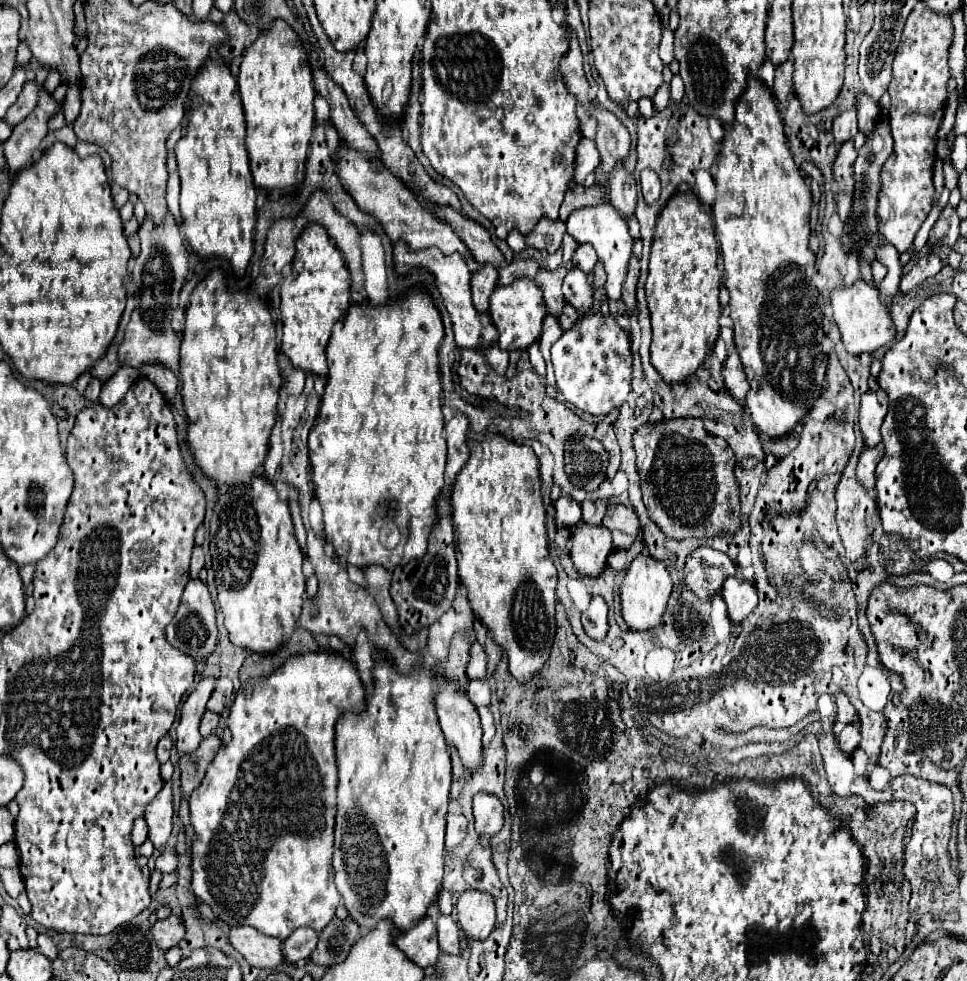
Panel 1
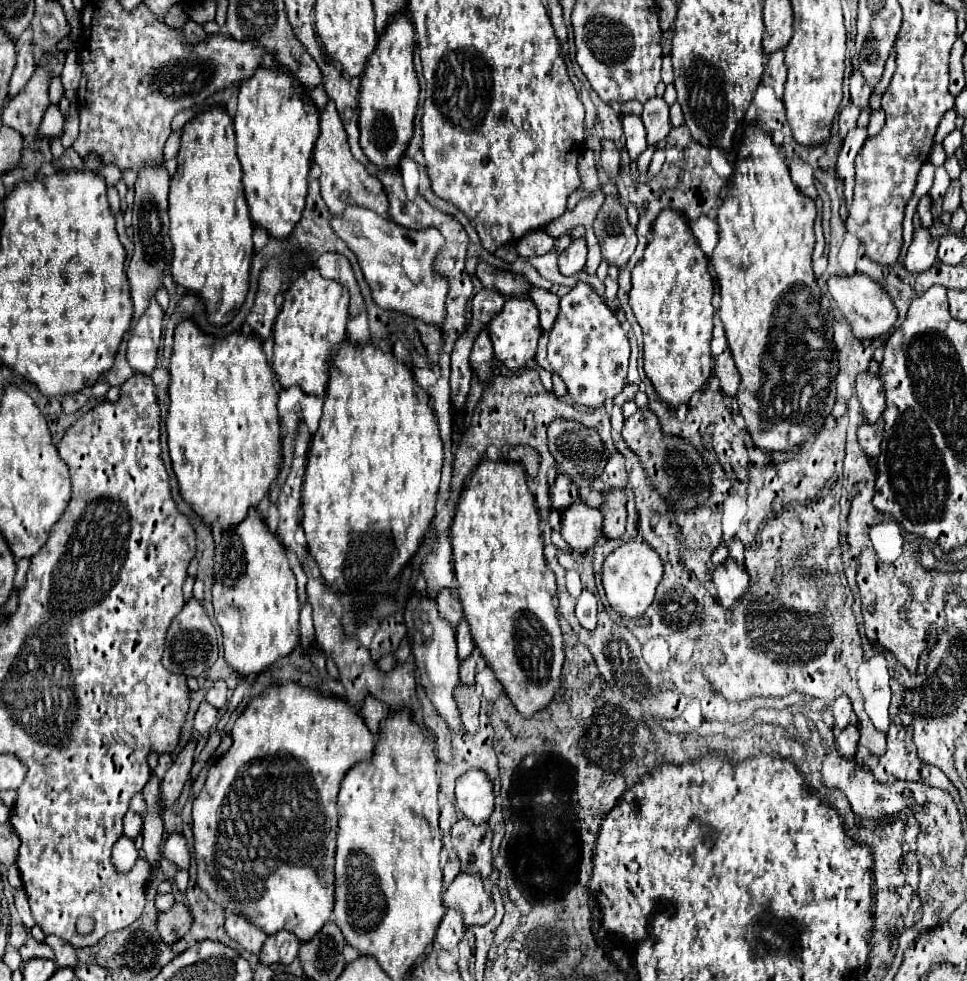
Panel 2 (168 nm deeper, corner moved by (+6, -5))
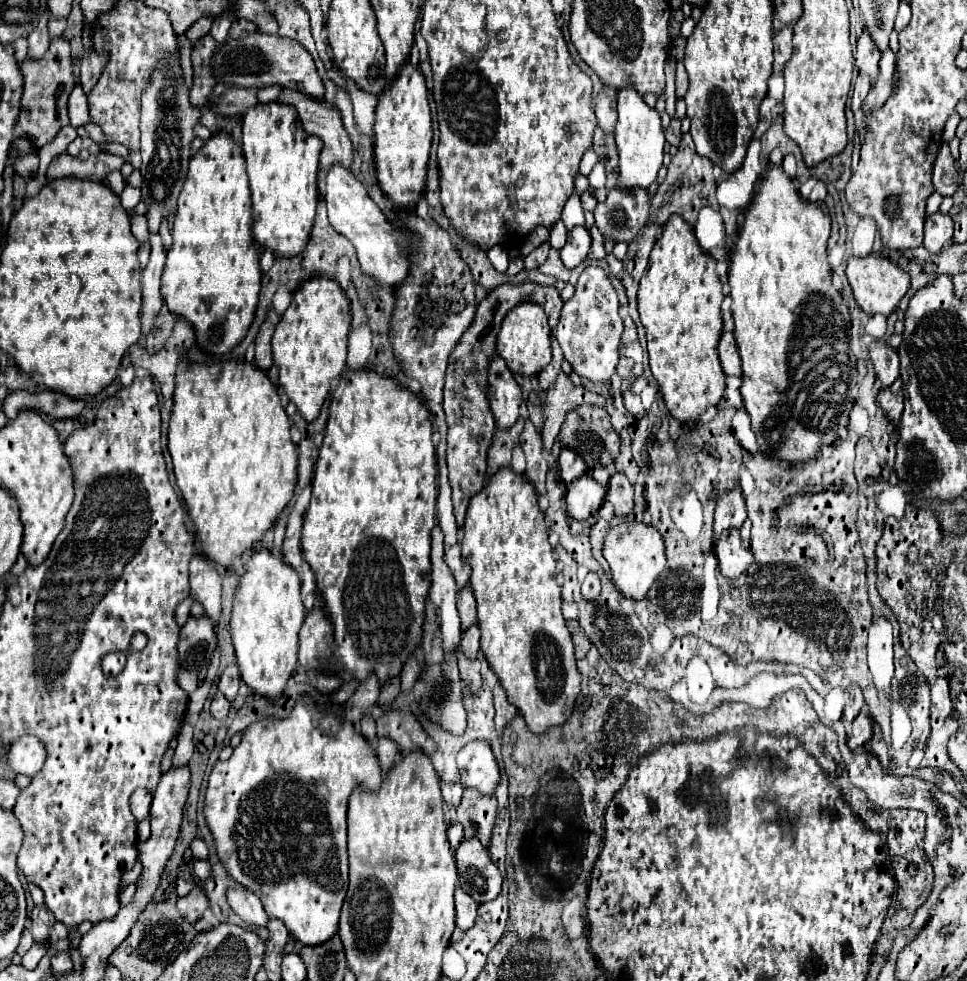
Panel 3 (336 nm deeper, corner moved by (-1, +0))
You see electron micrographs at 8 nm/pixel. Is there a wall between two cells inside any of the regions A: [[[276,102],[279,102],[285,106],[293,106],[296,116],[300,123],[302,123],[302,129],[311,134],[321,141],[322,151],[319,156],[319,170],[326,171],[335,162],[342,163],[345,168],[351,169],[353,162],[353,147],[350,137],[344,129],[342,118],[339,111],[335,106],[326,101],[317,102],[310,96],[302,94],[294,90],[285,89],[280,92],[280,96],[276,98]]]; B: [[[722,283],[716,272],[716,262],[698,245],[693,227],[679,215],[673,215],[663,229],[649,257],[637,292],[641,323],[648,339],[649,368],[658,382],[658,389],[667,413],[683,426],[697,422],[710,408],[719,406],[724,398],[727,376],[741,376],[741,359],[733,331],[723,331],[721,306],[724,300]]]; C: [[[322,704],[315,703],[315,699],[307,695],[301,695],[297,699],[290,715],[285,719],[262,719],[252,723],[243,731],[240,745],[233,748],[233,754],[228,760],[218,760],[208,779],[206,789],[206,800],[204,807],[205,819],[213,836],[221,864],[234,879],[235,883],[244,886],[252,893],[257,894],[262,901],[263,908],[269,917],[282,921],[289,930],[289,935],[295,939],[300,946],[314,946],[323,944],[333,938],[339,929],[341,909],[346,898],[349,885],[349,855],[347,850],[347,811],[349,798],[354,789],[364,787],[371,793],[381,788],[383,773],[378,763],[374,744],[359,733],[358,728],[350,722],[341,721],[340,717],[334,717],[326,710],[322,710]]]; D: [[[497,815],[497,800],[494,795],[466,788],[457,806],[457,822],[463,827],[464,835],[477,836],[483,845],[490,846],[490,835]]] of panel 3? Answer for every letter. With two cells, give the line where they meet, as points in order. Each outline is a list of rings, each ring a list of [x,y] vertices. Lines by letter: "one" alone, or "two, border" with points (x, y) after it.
A: one
B: two, border (723, 331), (717, 343), (717, 354), (721, 368), (727, 375)
C: one
D: one

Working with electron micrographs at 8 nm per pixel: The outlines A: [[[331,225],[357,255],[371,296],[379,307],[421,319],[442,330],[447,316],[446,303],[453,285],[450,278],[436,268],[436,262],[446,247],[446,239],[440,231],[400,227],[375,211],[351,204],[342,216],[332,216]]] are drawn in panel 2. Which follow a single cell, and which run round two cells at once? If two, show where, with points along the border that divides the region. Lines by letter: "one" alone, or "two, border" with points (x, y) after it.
A: one

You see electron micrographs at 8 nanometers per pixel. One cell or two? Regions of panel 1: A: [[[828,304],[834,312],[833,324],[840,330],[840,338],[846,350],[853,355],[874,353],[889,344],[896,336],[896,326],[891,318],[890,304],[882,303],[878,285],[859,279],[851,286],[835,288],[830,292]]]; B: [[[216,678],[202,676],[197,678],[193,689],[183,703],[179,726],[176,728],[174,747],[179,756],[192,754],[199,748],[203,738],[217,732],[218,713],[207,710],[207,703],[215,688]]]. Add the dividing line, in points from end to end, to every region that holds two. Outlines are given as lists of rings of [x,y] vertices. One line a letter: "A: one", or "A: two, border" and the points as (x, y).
A: one
B: two, border (207, 710), (202, 715), (199, 723), (199, 732), (203, 737)

